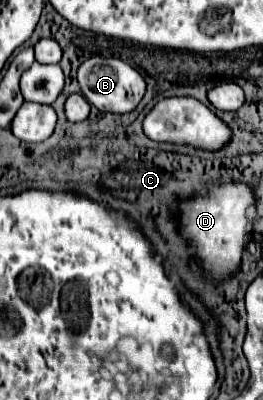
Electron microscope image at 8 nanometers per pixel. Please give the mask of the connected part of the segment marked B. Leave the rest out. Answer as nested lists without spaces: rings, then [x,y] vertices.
[[[91,57],[81,63],[77,79],[85,99],[91,101],[99,111],[107,111],[107,113],[131,113],[141,103],[147,89],[143,75],[121,59]]]

